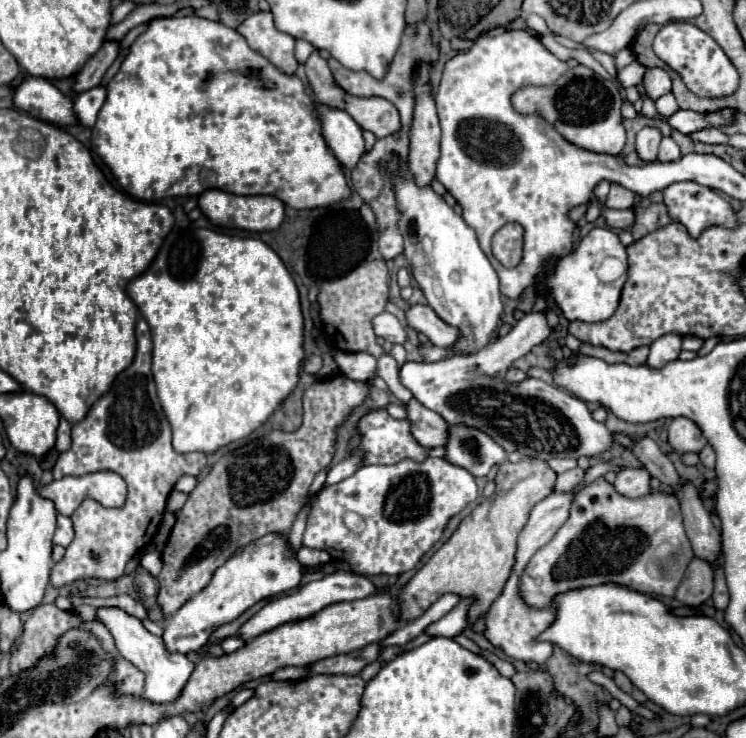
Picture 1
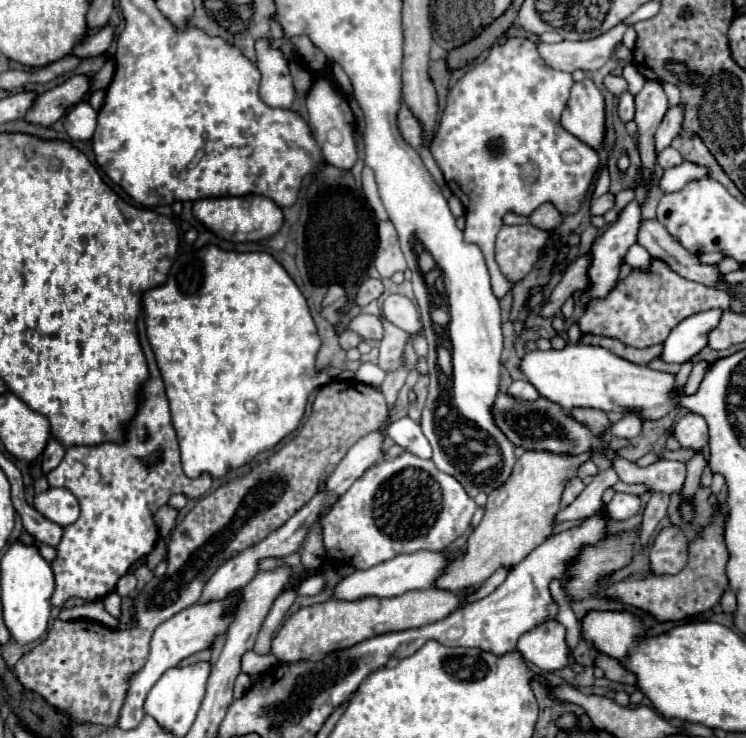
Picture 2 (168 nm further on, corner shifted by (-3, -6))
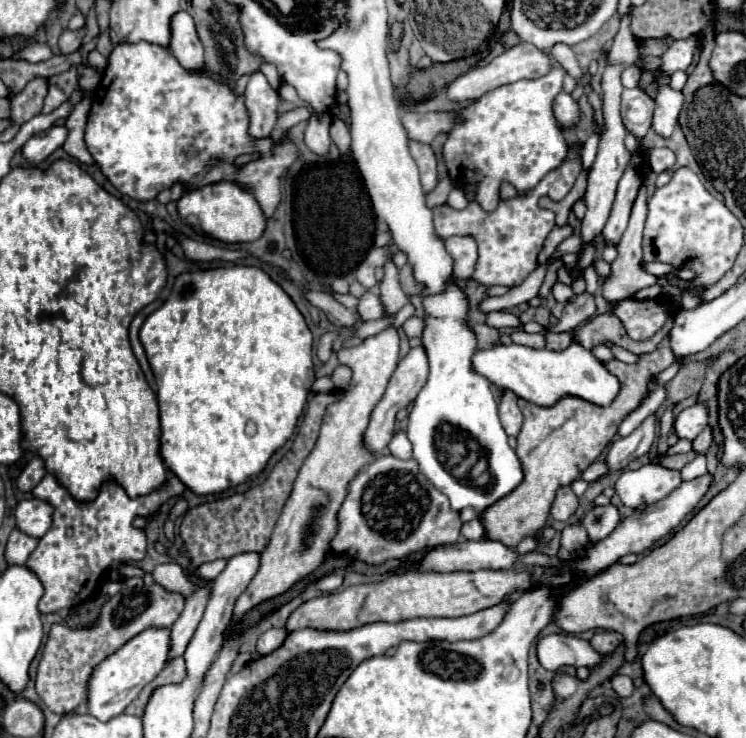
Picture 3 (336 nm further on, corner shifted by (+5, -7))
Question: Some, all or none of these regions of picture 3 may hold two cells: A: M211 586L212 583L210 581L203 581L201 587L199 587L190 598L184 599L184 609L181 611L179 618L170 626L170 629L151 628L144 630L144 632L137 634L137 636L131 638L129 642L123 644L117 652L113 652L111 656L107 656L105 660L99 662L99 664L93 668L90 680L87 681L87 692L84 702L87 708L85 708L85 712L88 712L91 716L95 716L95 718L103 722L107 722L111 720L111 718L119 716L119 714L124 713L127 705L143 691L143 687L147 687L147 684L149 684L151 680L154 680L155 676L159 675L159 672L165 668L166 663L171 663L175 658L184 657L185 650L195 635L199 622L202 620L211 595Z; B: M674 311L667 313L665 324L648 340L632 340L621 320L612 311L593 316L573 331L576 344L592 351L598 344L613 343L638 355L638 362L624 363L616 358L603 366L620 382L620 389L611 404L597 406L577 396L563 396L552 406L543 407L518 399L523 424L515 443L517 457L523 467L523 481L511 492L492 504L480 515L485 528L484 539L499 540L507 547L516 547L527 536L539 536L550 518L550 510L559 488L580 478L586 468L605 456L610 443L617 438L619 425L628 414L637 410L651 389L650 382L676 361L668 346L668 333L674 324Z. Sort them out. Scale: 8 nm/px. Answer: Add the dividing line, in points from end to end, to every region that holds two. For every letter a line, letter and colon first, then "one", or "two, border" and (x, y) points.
A: two, border (170, 629), (166, 651), (167, 662)
B: two, border (667, 339), (652, 351), (638, 355)

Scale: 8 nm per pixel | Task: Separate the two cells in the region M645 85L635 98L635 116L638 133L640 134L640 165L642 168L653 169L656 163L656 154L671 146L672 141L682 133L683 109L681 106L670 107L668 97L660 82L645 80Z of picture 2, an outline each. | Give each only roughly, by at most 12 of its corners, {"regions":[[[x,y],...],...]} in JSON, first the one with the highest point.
{"regions":[[[645,80],[635,98],[640,165],[656,163],[654,135],[669,109],[660,82]],[[669,107],[654,135],[659,154],[682,133],[683,109]]]}

